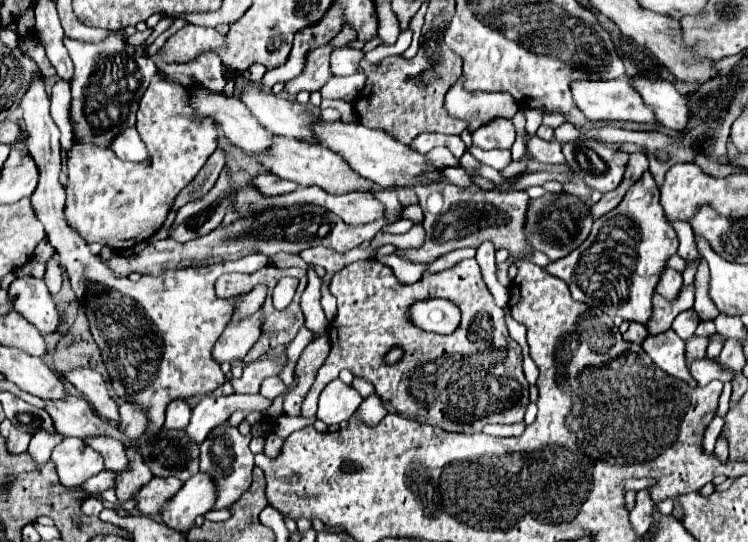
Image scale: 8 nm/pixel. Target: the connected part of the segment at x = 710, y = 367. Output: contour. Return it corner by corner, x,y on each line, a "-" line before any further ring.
708,358
692,362
690,374
692,374
694,380
698,382
698,386
706,386
706,384
710,384
712,380
722,380
722,382
732,380
732,374
730,374
728,370
722,370
714,360
708,360

